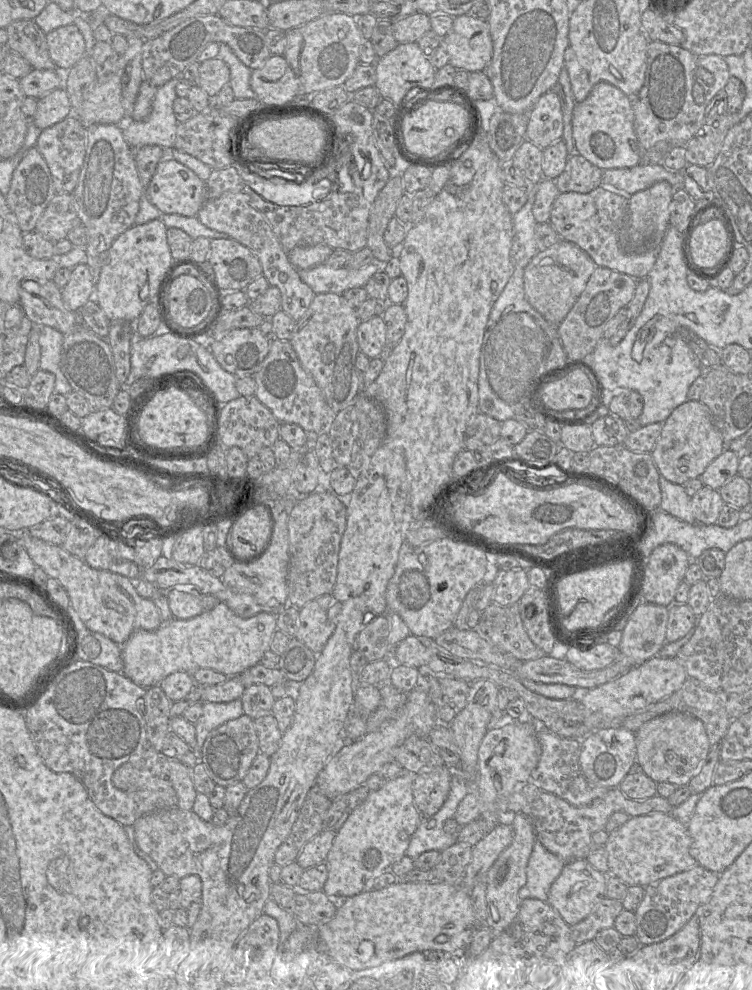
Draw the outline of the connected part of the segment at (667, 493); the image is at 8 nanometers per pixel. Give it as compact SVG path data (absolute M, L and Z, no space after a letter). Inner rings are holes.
M660 474L661 490L660 509L689 524L695 524L692 512L691 497L686 493L683 485L674 484Z

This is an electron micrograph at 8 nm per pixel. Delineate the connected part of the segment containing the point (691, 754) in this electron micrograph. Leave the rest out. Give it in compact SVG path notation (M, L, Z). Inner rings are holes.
M667 712L645 722L635 732L637 760L643 772L655 782L687 785L710 751L703 722L682 712Z

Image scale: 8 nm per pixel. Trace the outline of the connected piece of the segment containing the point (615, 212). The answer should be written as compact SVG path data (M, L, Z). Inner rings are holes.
M599 186L588 193L564 192L555 199L549 223L561 239L573 242L586 251L597 266L627 274L634 279L647 278L658 257L660 246L627 252L620 246L623 229L627 228L628 197Z

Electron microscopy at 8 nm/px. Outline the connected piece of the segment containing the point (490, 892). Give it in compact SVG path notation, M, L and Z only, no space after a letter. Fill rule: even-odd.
M507 811L499 818L499 823L511 824L513 840L486 873L486 928L490 930L493 938L504 932L518 915L520 907L518 893L526 884L526 868L537 840L534 825L528 812Z

